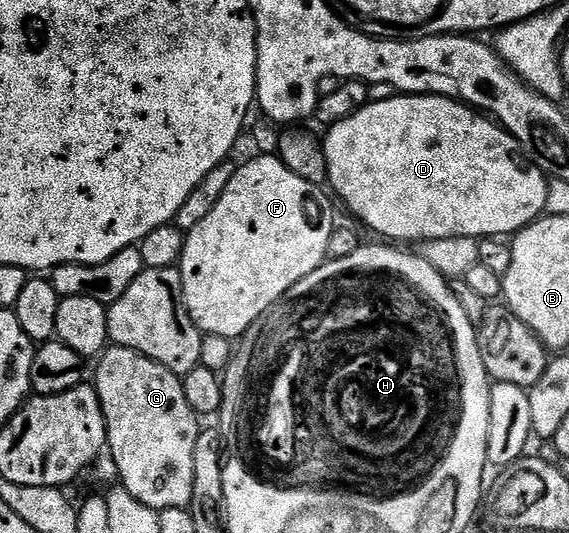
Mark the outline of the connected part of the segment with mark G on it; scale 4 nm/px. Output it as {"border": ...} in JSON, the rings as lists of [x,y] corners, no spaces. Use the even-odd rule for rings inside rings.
{"border":[[[110,346],[97,357],[98,369],[94,372],[92,383],[98,392],[100,406],[106,419],[106,447],[108,456],[114,459],[121,487],[144,502],[144,506],[160,513],[169,508],[189,509],[196,495],[194,482],[194,455],[196,438],[200,431],[200,417],[192,410],[185,397],[185,386],[172,370],[160,366],[152,358],[136,350]]]}

